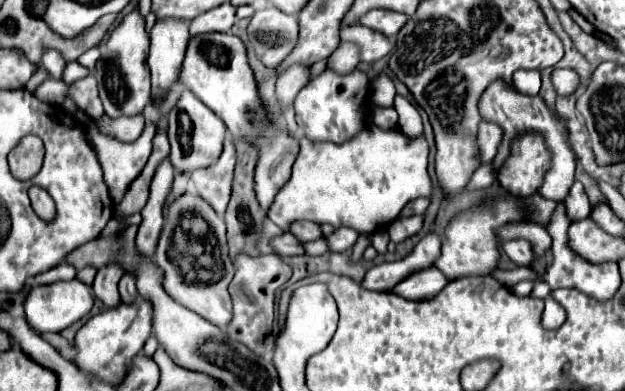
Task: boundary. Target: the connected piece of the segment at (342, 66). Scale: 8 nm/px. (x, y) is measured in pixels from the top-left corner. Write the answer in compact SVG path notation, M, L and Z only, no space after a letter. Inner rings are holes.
M344 42L329 57L327 67L339 74L353 71L360 62L359 49L354 44Z

